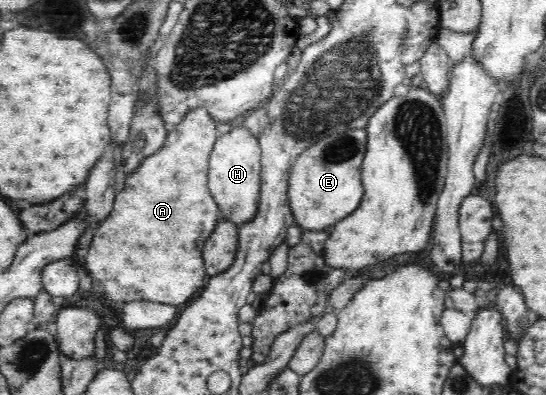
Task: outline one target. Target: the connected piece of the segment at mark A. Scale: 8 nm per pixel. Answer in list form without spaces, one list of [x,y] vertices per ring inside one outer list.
[[[204,108],[188,109],[167,131],[163,145],[152,156],[144,158],[136,172],[126,178],[122,190],[114,196],[112,212],[106,222],[94,230],[85,257],[89,276],[100,282],[110,303],[119,305],[140,300],[181,308],[204,288],[208,276],[200,256],[200,244],[204,244],[204,236],[208,236],[212,224],[216,224],[216,216],[220,216],[219,206],[214,204],[206,186],[208,154],[217,137],[216,123]]]

